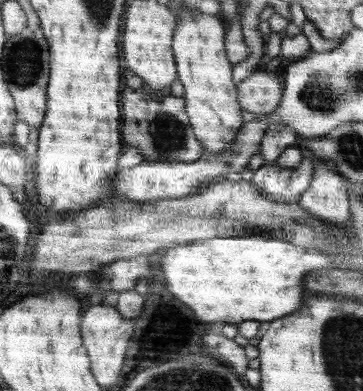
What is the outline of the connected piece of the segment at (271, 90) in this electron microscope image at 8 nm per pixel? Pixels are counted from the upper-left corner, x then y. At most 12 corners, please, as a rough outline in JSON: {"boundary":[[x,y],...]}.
{"boundary":[[256,71],[239,83],[239,105],[258,115],[282,103],[276,75]]}

